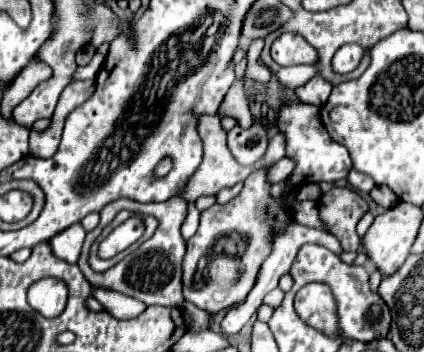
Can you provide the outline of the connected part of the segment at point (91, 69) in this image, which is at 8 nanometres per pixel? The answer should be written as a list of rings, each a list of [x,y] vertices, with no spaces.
[[[95,53],[91,62],[86,66],[78,66],[76,72],[74,73],[74,80],[95,80],[96,85],[96,76],[100,71],[100,68],[104,66],[105,56],[100,53]]]

